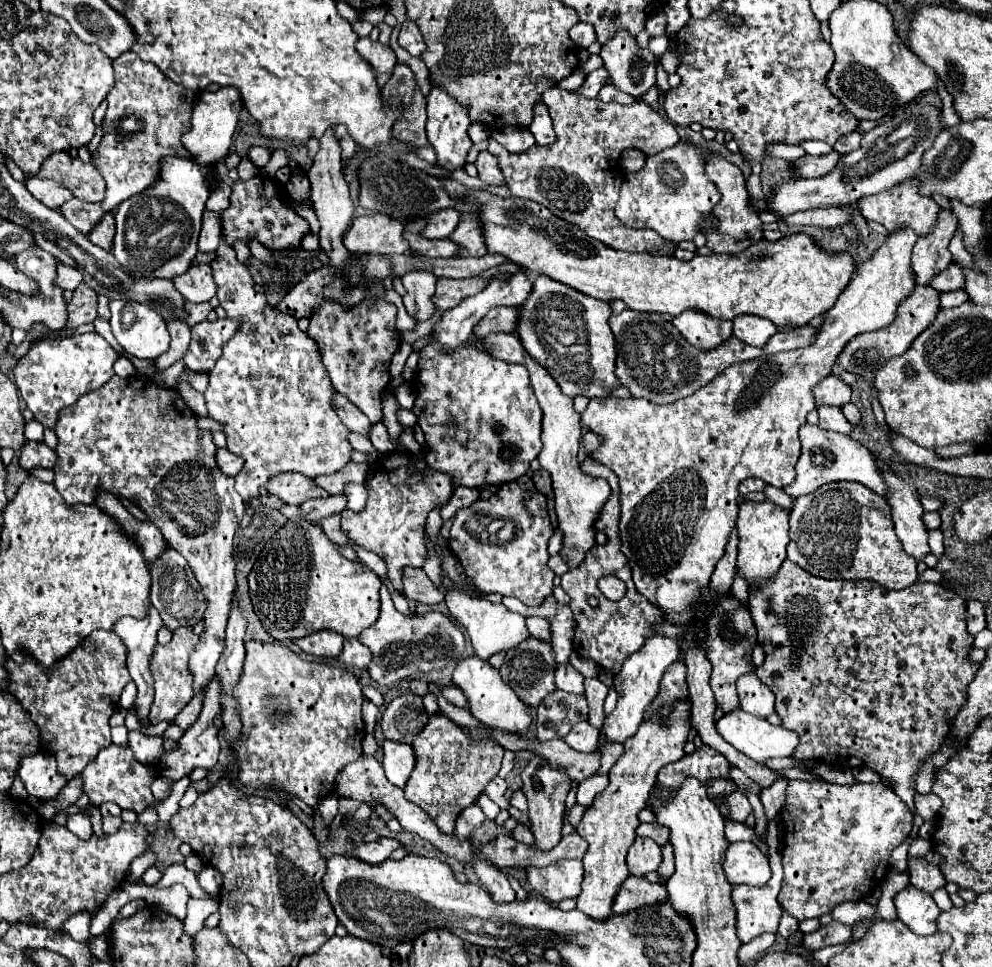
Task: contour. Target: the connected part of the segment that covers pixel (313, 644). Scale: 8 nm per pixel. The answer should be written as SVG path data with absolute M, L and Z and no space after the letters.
M316 631L294 641L302 651L316 655L316 657L338 657L342 653L344 637L332 631Z

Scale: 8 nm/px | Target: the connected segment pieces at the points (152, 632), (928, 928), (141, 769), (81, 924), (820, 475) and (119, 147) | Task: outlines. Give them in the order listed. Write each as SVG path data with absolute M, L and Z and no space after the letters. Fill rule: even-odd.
M150 607L148 615L144 619L136 619L136 617L122 617L116 625L114 625L114 633L122 639L122 643L126 645L126 663L128 663L128 671L132 675L132 681L138 687L138 695L136 695L136 711L138 715L148 721L148 711L150 711L150 703L154 699L154 679L152 679L152 671L150 671L150 657L154 653L156 647L156 633L162 627L162 619L158 615L158 611L154 611L154 607Z
M908 885L894 897L894 905L900 921L904 921L910 931L918 935L936 933L936 919L940 909L936 907L932 895L926 895L924 891Z
M110 745L104 747L98 757L86 765L82 771L84 777L84 793L90 797L92 805L102 805L106 801L118 803L122 809L134 809L136 813L142 813L144 807L148 807L154 801L150 785L160 777L162 765L146 765L140 763L134 755L130 745Z
M76 913L76 915L72 915L72 917L64 923L64 931L66 931L74 941L86 943L90 919L92 919L90 913Z
M802 425L800 427L800 441L802 441L802 455L796 463L796 479L794 483L786 485L784 491L790 497L800 497L812 493L814 489L822 487L830 481L858 481L868 489L876 491L880 497L888 497L890 489L882 479L882 471L876 463L876 457L860 443L852 441L848 435L840 435L834 431L824 431L818 425Z
M132 51L120 55L118 59L112 59L114 67L114 77L116 85L108 93L108 109L104 117L104 135L102 141L92 155L92 163L99 170L106 182L106 194L104 201L100 203L88 203L88 201L76 201L70 199L68 203L62 205L62 215L70 223L80 223L80 231L84 235L90 233L92 225L102 219L104 213L112 211L128 199L130 195L136 195L138 191L144 191L148 183L154 181L158 175L158 159L166 155L178 155L178 157L188 157L188 151L180 143L180 133L190 127L190 115L194 107L194 97L196 93L190 89L184 89L182 85L170 81L154 63L146 63L138 59ZM122 115L132 115L136 119L138 131L134 133L120 133L118 123Z

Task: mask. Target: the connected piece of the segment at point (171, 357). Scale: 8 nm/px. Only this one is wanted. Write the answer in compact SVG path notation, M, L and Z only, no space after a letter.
M170 321L170 323L168 323L168 331L170 331L170 335L172 335L172 343L170 343L168 351L156 359L156 367L158 367L158 369L166 369L166 367L170 367L174 361L182 359L184 353L188 351L188 345L190 345L190 327L188 327L186 323Z

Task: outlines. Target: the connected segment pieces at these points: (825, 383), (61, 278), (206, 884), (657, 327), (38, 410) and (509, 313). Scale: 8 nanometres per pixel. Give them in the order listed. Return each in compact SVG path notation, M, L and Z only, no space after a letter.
M830 375L826 379L822 379L816 387L814 387L814 399L816 405L846 405L850 403L852 397L852 389L848 383L844 383L840 377Z
M58 263L56 283L58 283L62 289L74 291L74 289L82 283L82 273L80 273L78 269L74 269L74 267L64 267L62 263Z
M210 865L202 867L202 871L198 873L198 881L200 881L200 887L210 893L210 895L218 895L220 889L222 889L222 873Z
M624 309L620 315L610 317L610 327L616 337L616 377L618 381L630 389L632 397L644 397L648 401L658 401L658 399L668 399L668 403L674 403L678 399L684 399L698 391L700 387L708 385L716 375L720 375L726 367L750 359L758 359L762 355L772 355L778 351L788 351L788 349L798 349L806 347L810 339L814 339L812 327L798 327L794 331L782 333L778 331L776 335L770 337L770 343L764 347L750 347L748 343L742 343L738 337L730 337L724 343L720 343L714 349L702 351L686 341L678 333L678 329L662 321L660 313L644 313L644 311L632 311Z
M82 333L64 339L44 339L30 347L30 351L18 359L14 369L14 383L26 401L26 407L34 413L44 427L54 429L58 413L62 407L74 405L78 397L102 387L108 379L114 377L114 361L118 353L110 343L98 333Z
M494 307L472 329L474 339L484 339L490 333L512 333L516 329L516 307Z

